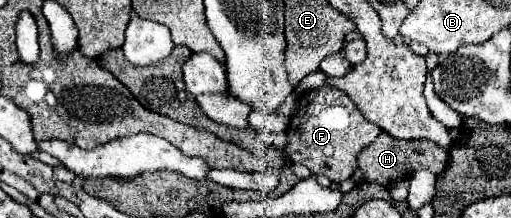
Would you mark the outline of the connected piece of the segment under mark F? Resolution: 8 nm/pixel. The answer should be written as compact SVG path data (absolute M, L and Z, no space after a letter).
M321 86L319 90L309 90L301 94L301 108L299 112L291 118L289 128L287 128L287 146L285 152L289 156L291 162L295 164L303 164L307 166L313 174L323 174L327 178L331 178L333 182L343 182L349 180L351 174L357 170L357 156L363 148L367 148L369 144L373 144L373 140L379 136L379 128L371 122L367 122L363 118L363 114L357 110L357 106L349 100L347 94L343 94L337 88L329 88L329 86Z

